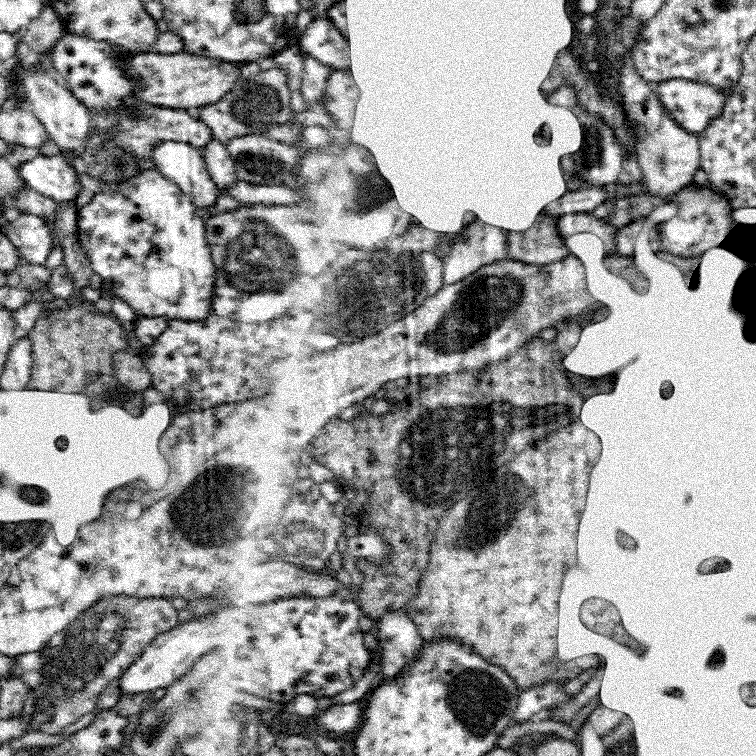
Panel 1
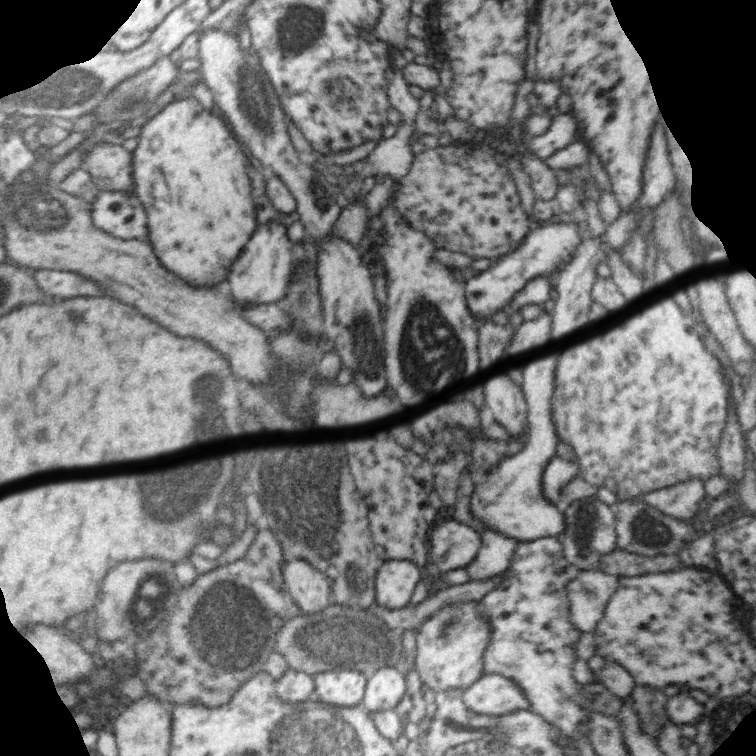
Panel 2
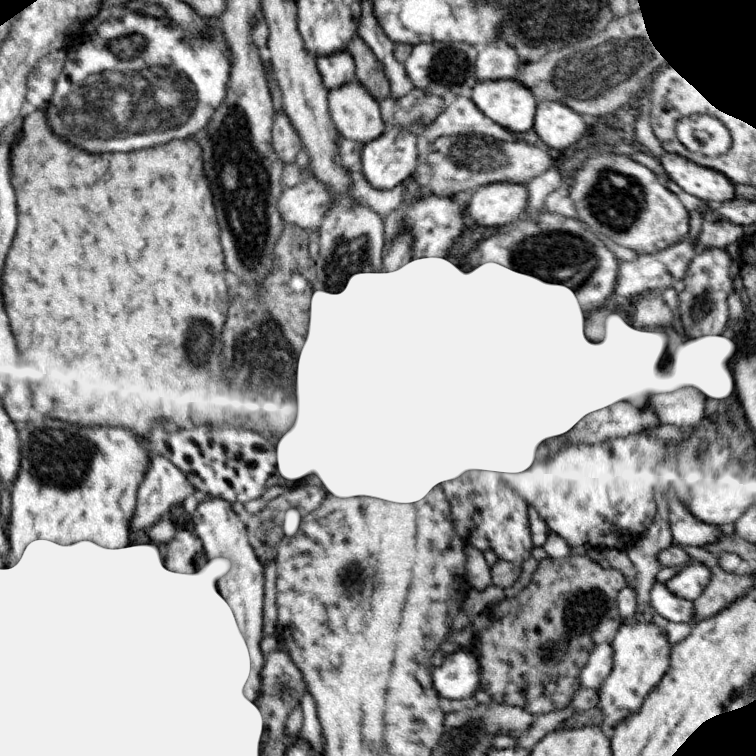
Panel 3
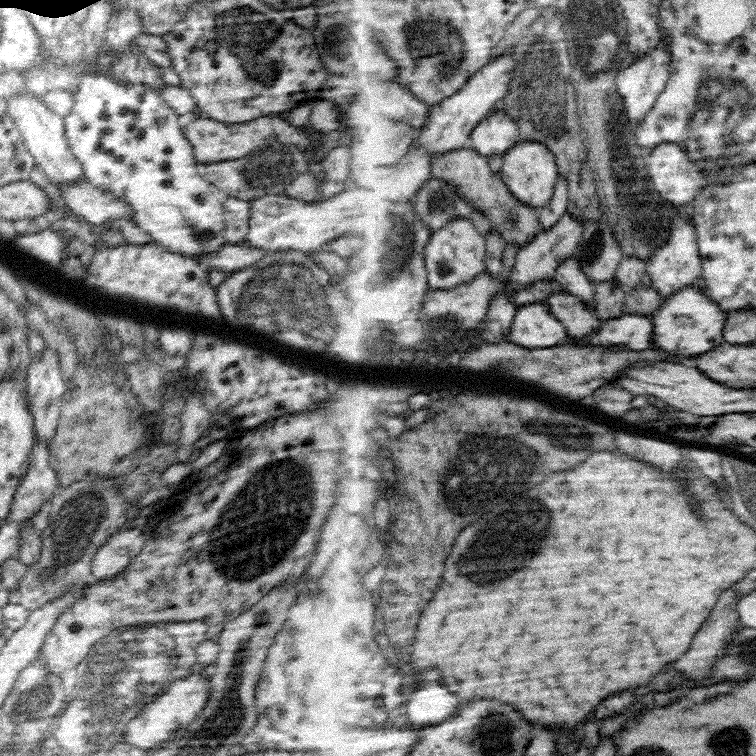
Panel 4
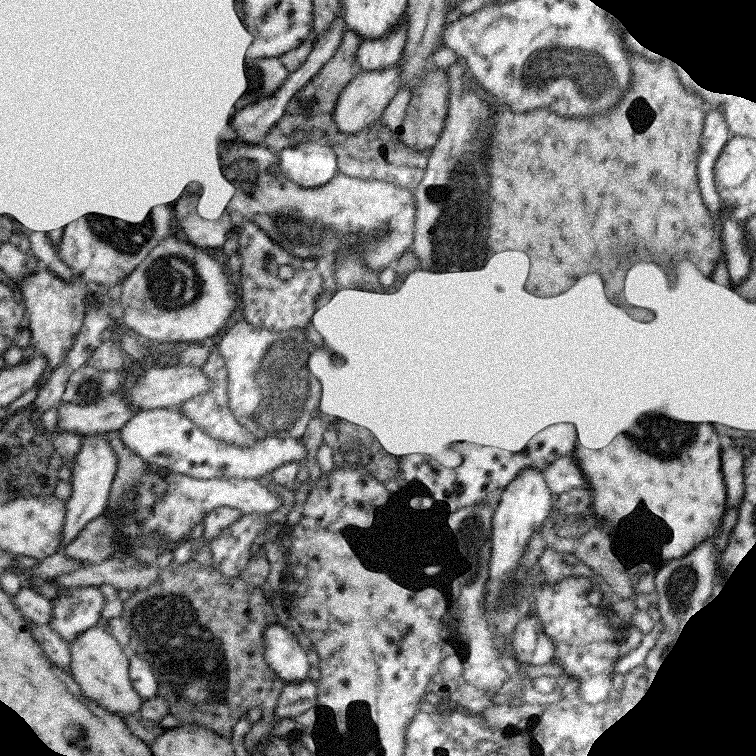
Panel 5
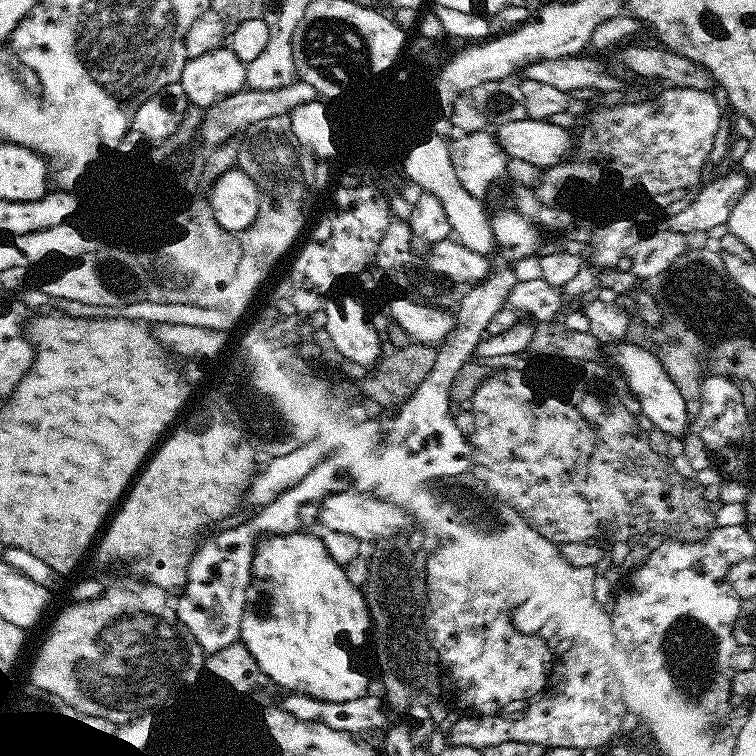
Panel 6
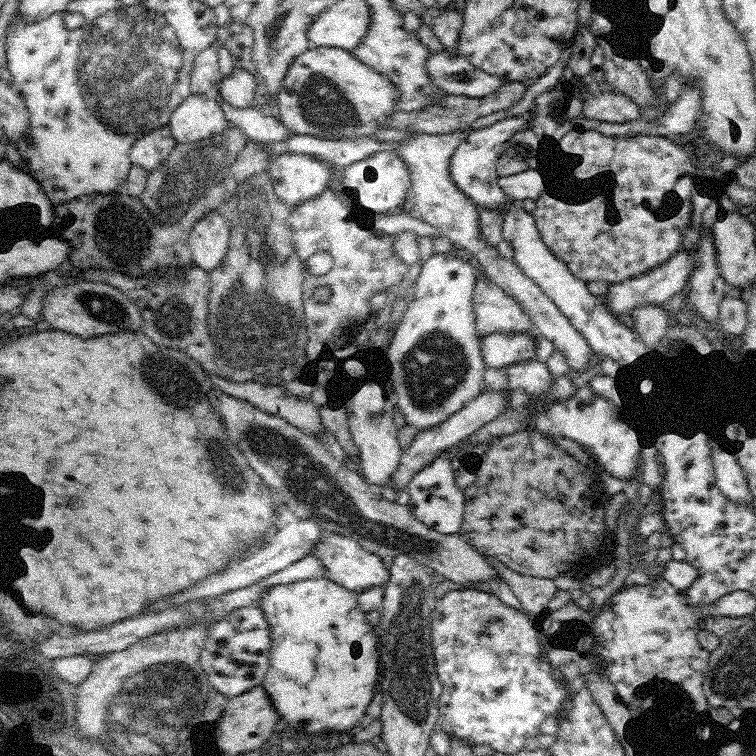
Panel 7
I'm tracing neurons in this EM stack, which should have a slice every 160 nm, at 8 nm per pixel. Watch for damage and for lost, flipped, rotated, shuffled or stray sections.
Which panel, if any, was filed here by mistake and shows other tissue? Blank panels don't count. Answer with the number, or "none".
none

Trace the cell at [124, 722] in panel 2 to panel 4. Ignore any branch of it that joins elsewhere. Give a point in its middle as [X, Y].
[690, 324]

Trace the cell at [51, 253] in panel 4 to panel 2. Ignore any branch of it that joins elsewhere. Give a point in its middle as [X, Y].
[558, 472]

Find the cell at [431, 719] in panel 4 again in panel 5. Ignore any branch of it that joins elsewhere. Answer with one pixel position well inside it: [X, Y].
[563, 474]

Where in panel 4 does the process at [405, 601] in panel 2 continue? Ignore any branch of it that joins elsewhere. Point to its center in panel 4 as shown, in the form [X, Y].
[460, 253]

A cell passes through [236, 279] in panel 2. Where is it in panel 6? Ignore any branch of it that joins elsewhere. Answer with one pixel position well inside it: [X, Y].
[355, 514]

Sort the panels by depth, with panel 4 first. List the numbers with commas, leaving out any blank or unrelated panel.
4, 1, 3, 5, 6, 7, 2

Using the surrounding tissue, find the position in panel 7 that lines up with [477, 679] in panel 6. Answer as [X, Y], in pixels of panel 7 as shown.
[486, 704]

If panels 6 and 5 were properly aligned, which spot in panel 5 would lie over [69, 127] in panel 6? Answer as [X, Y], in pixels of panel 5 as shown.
[301, 0]

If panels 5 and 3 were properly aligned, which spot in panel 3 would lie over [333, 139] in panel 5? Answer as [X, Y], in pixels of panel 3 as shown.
[371, 130]

